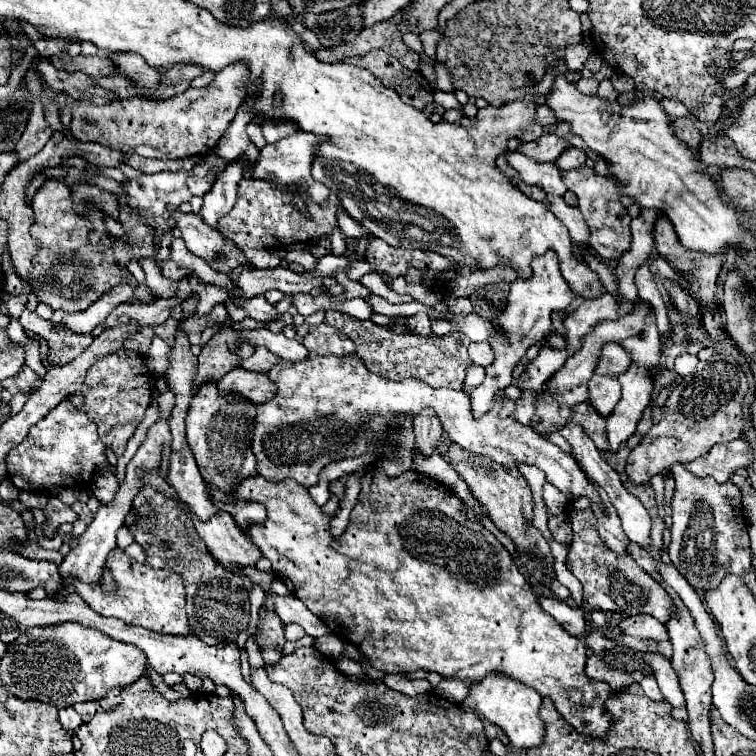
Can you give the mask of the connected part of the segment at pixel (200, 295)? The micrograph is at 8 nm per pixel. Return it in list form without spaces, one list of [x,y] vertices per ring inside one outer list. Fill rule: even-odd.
[[[189,276],[189,284],[191,284],[191,294],[197,294],[197,308],[195,308],[197,316],[207,314],[215,304],[223,304],[227,298],[239,296],[219,286],[203,286],[203,282],[199,282],[195,276]]]

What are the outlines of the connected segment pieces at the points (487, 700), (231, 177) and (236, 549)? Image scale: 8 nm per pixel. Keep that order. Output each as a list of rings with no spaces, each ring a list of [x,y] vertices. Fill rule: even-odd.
[[[489,674],[481,682],[469,686],[469,694],[463,700],[463,708],[471,708],[479,712],[483,718],[487,718],[489,722],[497,724],[507,734],[509,742],[515,748],[529,750],[529,748],[541,746],[545,736],[545,726],[543,726],[543,720],[539,718],[541,700],[543,698],[533,688],[501,674]]]
[[[239,162],[229,164],[225,168],[225,172],[217,178],[217,182],[213,184],[213,190],[209,194],[203,196],[203,208],[201,208],[201,216],[203,220],[215,228],[215,222],[219,218],[223,218],[225,214],[229,214],[229,210],[235,206],[235,198],[237,198],[237,182],[241,180],[243,168]]]
[[[221,510],[207,522],[195,518],[195,514],[191,514],[191,518],[197,534],[211,548],[211,554],[219,558],[219,562],[223,562],[223,566],[233,574],[241,576],[237,566],[255,566],[255,562],[261,558],[259,548],[241,528],[235,526],[233,516],[227,512]]]

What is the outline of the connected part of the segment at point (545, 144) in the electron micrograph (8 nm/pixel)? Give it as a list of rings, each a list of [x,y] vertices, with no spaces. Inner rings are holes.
[[[543,134],[533,142],[523,142],[517,146],[517,152],[527,154],[535,162],[555,162],[555,158],[567,148],[569,144],[563,138],[557,138],[555,134]]]

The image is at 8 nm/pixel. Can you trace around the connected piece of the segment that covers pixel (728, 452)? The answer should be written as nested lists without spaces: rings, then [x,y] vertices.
[[[737,438],[729,444],[713,446],[709,454],[695,458],[695,462],[687,462],[685,468],[697,478],[713,476],[715,480],[727,482],[731,474],[745,470],[751,462],[753,462],[753,452],[749,450],[749,444]]]

